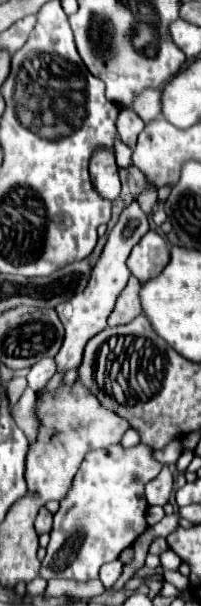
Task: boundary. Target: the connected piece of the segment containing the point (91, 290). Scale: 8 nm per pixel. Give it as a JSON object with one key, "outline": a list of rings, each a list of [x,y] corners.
{"outline":[[[133,201],[119,217],[117,225],[113,227],[113,231],[107,237],[107,245],[101,253],[101,259],[97,261],[89,283],[85,287],[85,291],[77,293],[73,299],[69,299],[67,303],[61,303],[55,311],[65,327],[65,339],[63,345],[59,349],[59,353],[55,355],[55,363],[57,363],[57,371],[59,373],[67,373],[71,369],[77,369],[83,357],[83,347],[85,343],[97,335],[99,331],[103,331],[107,327],[107,317],[115,307],[115,299],[117,295],[123,291],[127,279],[129,279],[129,267],[127,267],[127,257],[133,249],[133,245],[149,231],[149,217],[143,213],[141,205],[137,201]]]}

